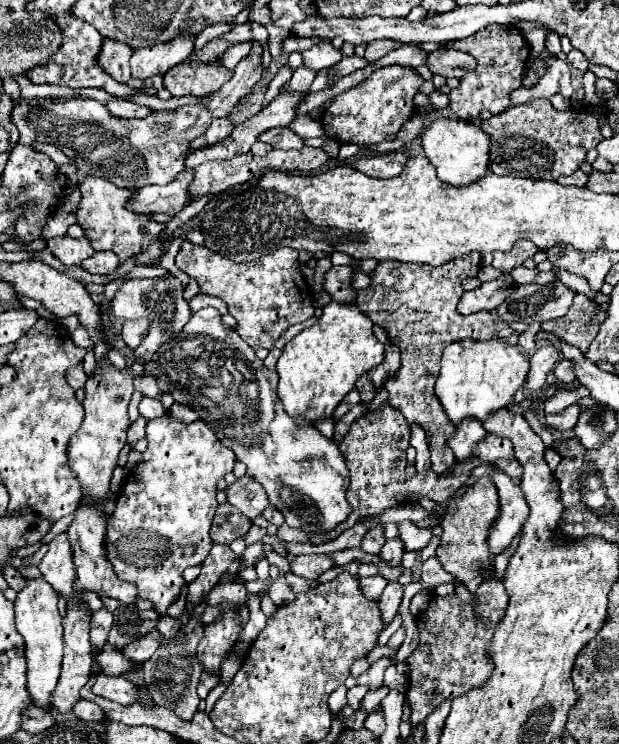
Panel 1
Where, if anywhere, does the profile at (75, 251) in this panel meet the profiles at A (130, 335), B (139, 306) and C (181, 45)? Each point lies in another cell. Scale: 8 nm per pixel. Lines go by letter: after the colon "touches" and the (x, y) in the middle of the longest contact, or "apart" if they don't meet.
A: apart
B: apart
C: apart

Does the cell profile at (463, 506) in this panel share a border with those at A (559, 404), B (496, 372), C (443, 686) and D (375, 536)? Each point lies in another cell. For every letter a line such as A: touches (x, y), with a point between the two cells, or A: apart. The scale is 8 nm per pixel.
A: apart
B: apart
C: touches (481, 584)
D: apart

